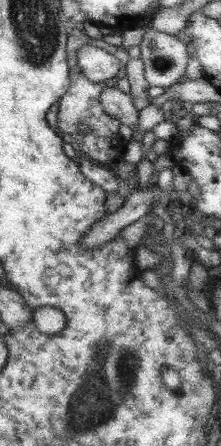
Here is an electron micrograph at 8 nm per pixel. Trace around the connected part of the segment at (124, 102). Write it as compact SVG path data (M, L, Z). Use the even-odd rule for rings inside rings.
M115 87L103 90L102 94L99 94L98 100L105 114L132 129L137 127L139 111L132 106L130 99L130 94L126 94Z

